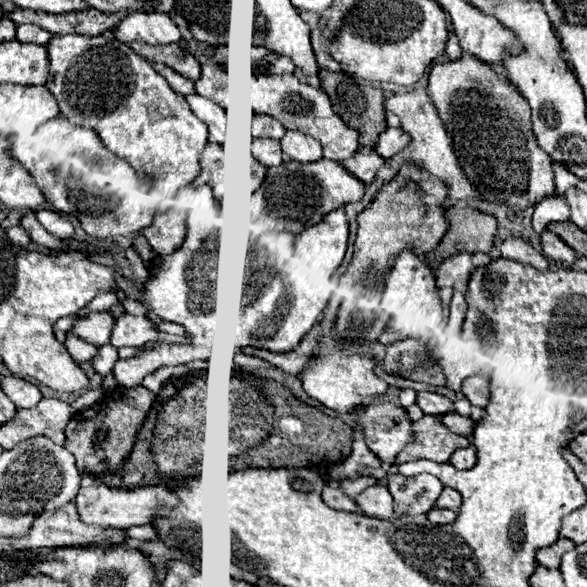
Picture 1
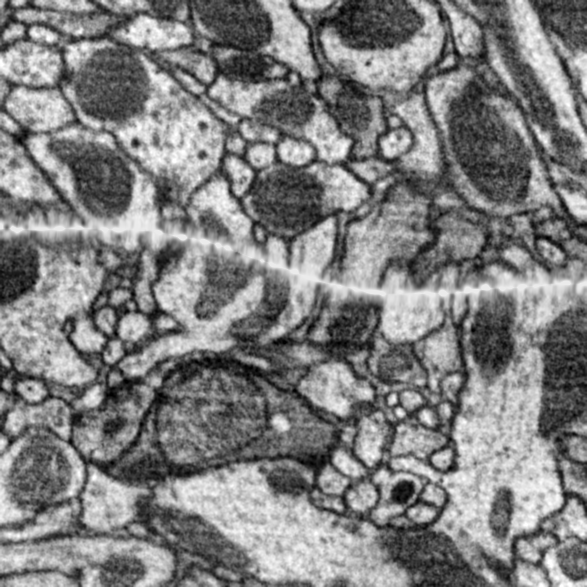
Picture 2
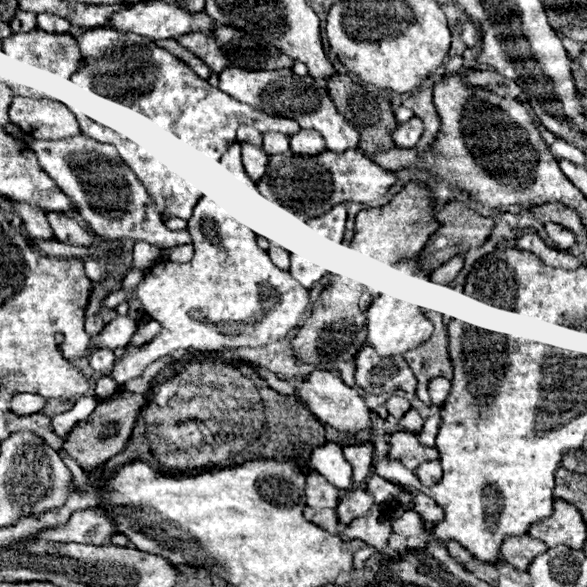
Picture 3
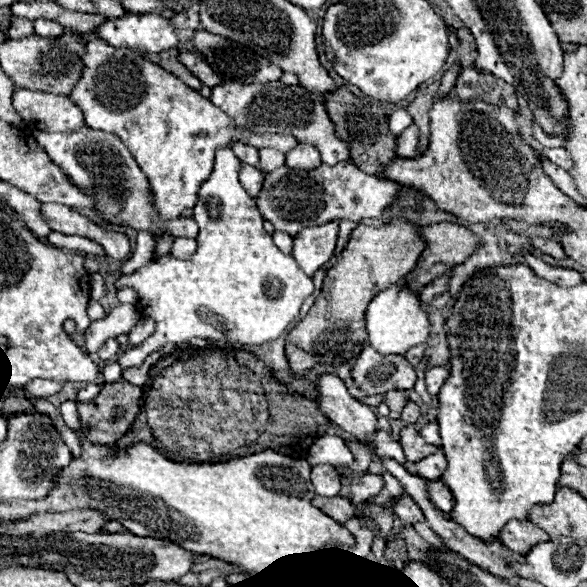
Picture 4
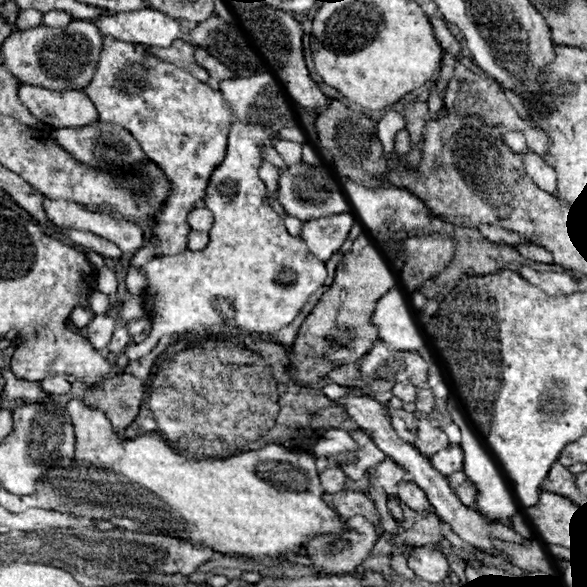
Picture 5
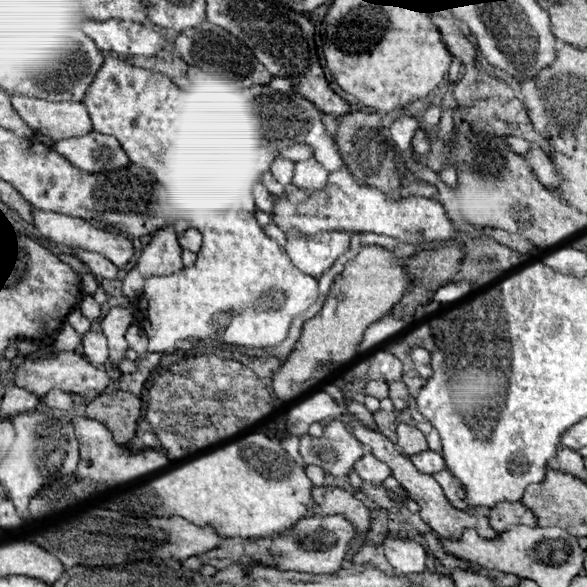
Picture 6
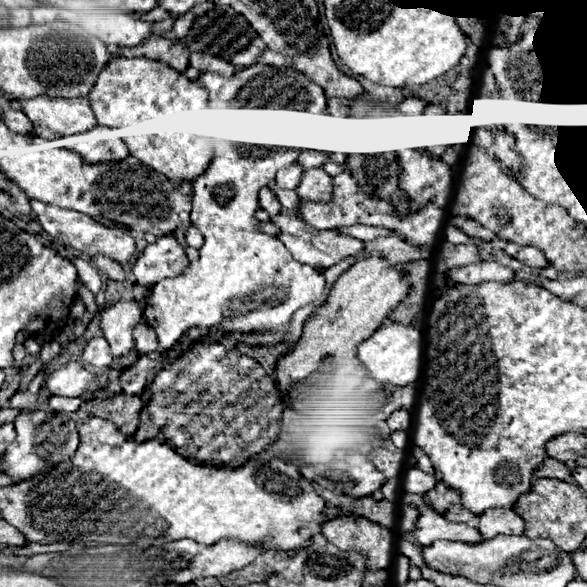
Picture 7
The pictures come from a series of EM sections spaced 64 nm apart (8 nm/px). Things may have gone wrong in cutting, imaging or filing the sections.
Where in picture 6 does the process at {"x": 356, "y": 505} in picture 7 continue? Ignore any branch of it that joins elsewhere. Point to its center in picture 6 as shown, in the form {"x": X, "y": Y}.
{"x": 377, "y": 493}

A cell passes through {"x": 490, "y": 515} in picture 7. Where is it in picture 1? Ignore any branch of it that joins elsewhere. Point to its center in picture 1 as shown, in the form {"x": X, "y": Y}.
{"x": 549, "y": 557}

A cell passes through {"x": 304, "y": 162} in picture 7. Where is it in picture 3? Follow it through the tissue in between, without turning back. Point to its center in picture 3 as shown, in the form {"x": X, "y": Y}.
{"x": 187, "y": 127}

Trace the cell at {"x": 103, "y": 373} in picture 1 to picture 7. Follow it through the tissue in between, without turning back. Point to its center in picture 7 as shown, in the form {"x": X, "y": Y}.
{"x": 118, "y": 323}

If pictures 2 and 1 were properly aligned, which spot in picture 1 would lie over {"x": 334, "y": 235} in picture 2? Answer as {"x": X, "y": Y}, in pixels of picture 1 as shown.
{"x": 342, "y": 232}

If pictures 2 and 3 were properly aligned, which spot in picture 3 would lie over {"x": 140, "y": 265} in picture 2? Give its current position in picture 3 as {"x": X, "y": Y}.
{"x": 131, "y": 273}

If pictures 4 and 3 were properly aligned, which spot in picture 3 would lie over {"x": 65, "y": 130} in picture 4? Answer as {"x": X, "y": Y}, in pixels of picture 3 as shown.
{"x": 62, "y": 137}

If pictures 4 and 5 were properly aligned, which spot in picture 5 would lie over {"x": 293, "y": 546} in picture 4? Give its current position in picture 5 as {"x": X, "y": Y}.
{"x": 297, "y": 544}

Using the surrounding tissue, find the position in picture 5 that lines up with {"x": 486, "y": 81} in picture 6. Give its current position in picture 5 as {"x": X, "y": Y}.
{"x": 475, "y": 78}

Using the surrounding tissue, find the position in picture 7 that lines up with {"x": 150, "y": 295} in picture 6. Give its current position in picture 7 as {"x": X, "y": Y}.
{"x": 156, "y": 293}

